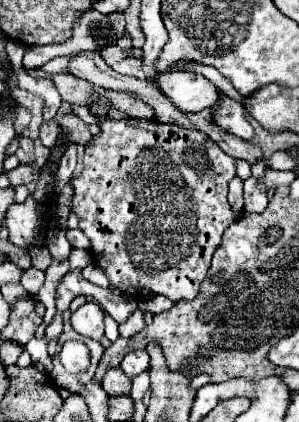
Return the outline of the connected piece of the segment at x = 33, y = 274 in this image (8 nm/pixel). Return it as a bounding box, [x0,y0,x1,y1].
[21,267,45,295]

